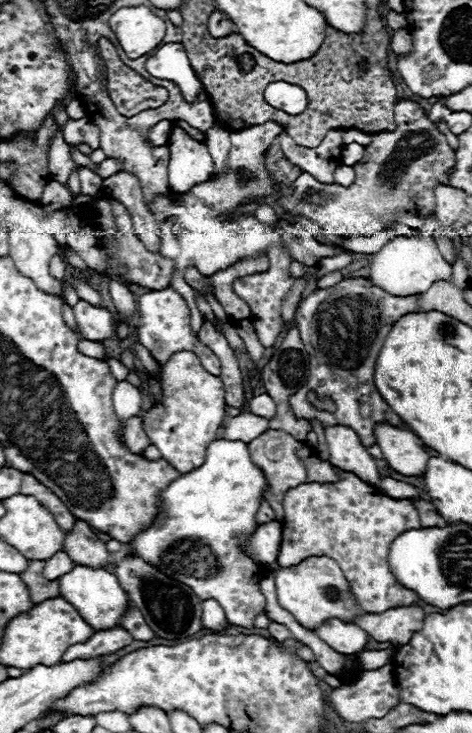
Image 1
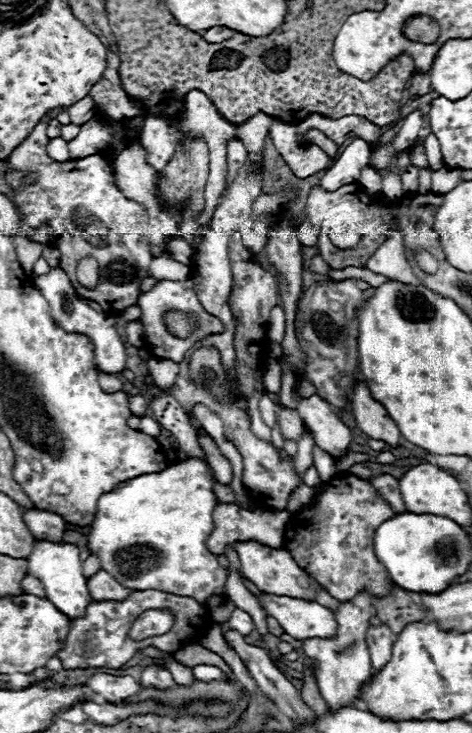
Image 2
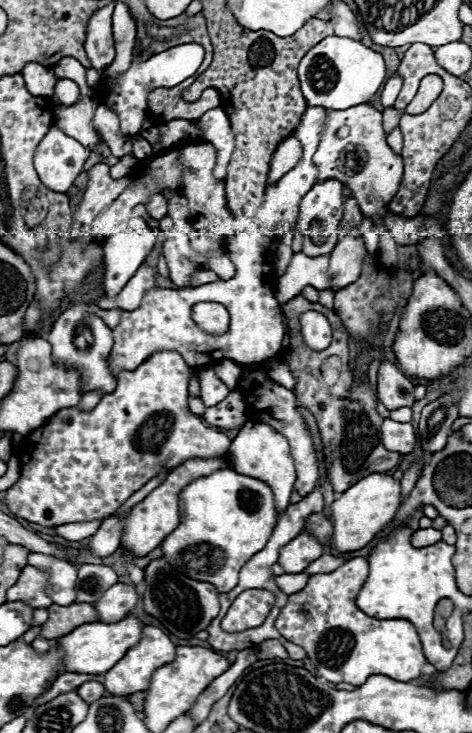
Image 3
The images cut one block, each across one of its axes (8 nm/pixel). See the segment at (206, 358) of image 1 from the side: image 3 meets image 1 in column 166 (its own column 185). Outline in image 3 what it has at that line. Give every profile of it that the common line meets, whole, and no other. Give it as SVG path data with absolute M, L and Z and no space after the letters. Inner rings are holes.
M308 106L300 118L300 124L292 132L302 144L302 158L298 164L288 170L274 186L266 190L266 198L256 212L254 224L246 232L238 232L230 236L228 254L236 266L236 276L230 280L216 280L210 284L202 284L196 288L152 288L144 292L140 306L132 310L124 310L120 314L120 322L114 328L114 345L106 360L112 376L118 376L124 370L136 370L154 350L178 350L190 366L204 366L220 360L234 360L238 364L264 362L274 356L282 346L284 326L282 326L281 309L274 296L272 282L272 264L274 252L280 244L284 232L288 232L298 220L298 208L304 194L312 188L314 178L318 174L312 164L314 150L318 148L320 132L324 122L324 108ZM196 302L220 302L228 308L232 316L232 324L226 334L210 336L202 332L194 320L190 318L190 310Z

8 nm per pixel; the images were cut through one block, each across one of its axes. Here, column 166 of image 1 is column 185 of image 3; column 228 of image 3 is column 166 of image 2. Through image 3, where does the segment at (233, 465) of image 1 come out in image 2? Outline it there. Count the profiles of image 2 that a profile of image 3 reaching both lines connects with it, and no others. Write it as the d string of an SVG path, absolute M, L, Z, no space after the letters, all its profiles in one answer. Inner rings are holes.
M190 458L168 466L156 474L142 474L120 482L114 490L98 498L96 514L88 532L88 550L100 558L102 568L112 574L122 586L132 590L166 590L178 596L190 596L206 604L212 594L222 596L222 586L226 582L226 570L218 564L216 554L208 552L206 538L212 532L212 510L216 506L216 496L212 492L212 480L204 462Z

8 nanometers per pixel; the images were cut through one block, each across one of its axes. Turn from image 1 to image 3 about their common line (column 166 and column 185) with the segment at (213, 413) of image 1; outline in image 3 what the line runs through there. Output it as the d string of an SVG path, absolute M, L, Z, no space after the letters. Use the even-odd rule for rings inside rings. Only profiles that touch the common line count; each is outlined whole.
M158 350L136 370L118 374L117 380L120 380L116 390L102 396L94 410L78 412L74 408L64 408L48 418L48 422L28 434L16 450L20 458L20 480L6 490L10 512L48 528L108 518L158 474L172 472L176 466L192 458L224 456L232 440L222 432L210 430L202 418L192 414L188 408L188 382L194 374L198 374L198 368L188 366L180 352Z

